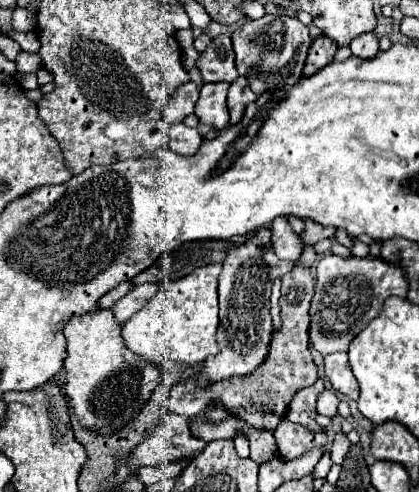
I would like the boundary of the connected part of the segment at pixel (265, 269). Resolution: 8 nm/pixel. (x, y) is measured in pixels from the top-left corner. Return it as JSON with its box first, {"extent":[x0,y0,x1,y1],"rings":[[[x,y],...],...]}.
{"extent":[200,228,294,388],"rings":[[[258,228],[246,244],[234,248],[222,262],[222,274],[218,282],[220,298],[220,326],[218,326],[218,346],[220,352],[206,360],[204,370],[200,372],[200,386],[204,388],[208,380],[218,382],[232,376],[242,376],[254,372],[268,354],[268,344],[272,336],[270,324],[270,290],[272,282],[278,276],[288,274],[294,268],[294,262],[278,260],[270,244],[270,228]]]}

